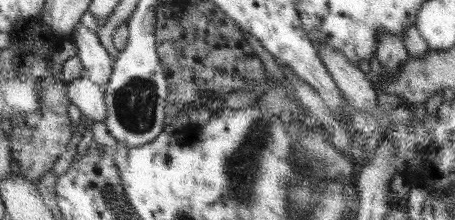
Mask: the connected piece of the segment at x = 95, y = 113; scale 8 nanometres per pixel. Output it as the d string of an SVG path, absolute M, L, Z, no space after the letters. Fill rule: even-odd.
M86 76L68 82L69 98L78 106L83 116L92 122L104 122L106 118L106 93L104 87L94 84Z

